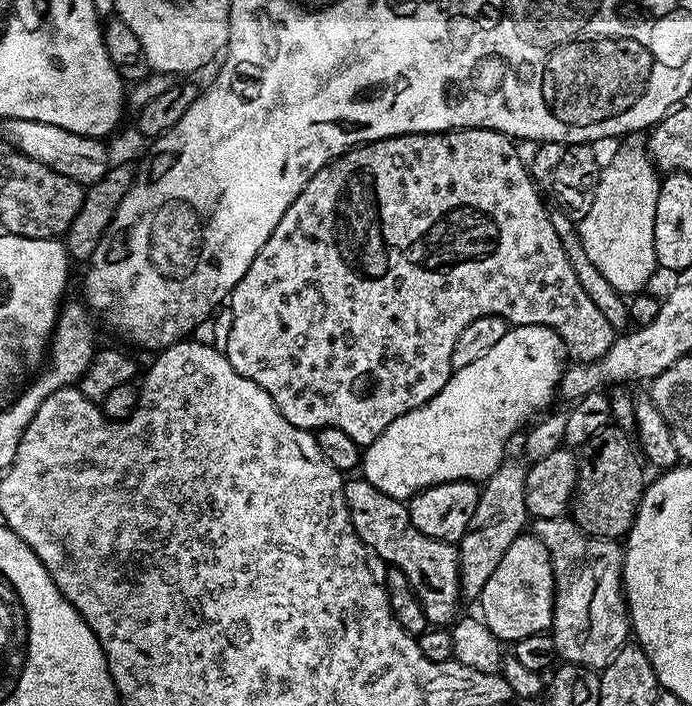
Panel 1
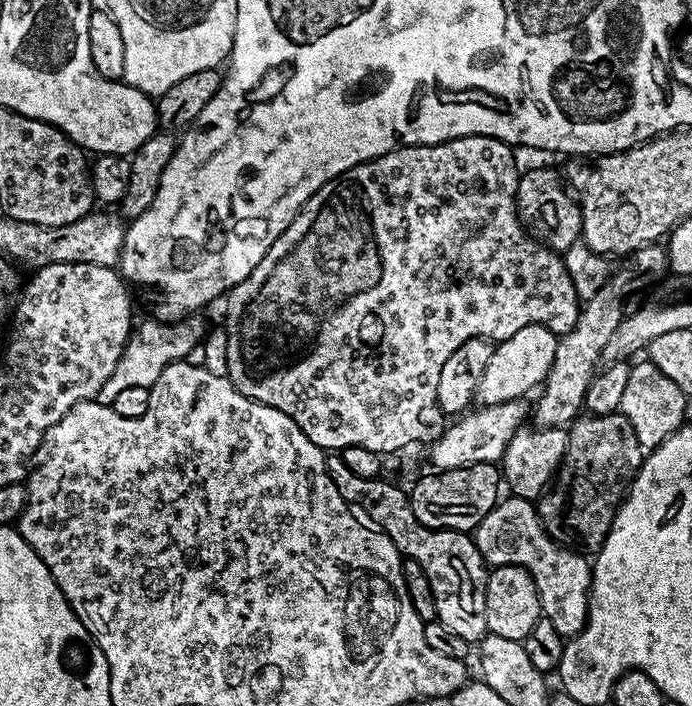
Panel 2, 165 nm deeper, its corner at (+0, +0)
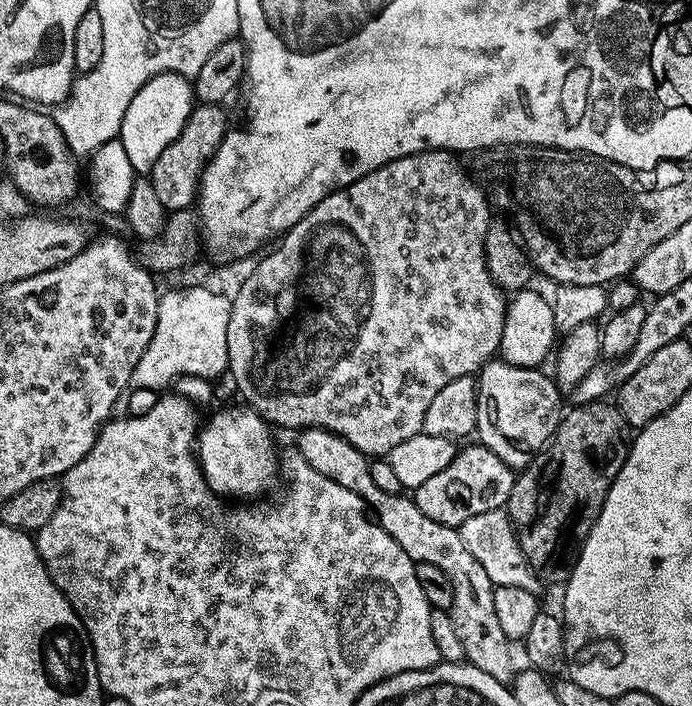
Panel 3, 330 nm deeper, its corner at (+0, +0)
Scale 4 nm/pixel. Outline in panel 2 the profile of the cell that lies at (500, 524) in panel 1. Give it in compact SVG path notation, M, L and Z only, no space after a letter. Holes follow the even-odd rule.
M656 242L636 249L624 263L622 268L615 269L609 275L607 282L593 298L581 305L574 328L557 339L551 370L548 371L543 387L539 389L540 397L536 404L534 400L535 427L567 429L581 415L586 390L597 371L600 353L622 320L624 302L632 295L645 291L644 288L653 287L669 269L667 249Z

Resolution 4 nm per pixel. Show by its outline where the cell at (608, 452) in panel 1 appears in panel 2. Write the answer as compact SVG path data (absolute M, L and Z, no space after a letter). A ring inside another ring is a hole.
M619 412L601 416L581 414L572 421L567 433L568 445L564 461L560 463L560 470L554 477L550 491L538 501L540 521L544 523L544 529L549 536L559 544L563 544L565 548L595 554L600 551L600 547L610 534L616 512L628 495L628 489L640 472L640 467L644 464L646 449L640 445L638 437L634 435L634 426L630 426L630 422L626 422L626 418Z

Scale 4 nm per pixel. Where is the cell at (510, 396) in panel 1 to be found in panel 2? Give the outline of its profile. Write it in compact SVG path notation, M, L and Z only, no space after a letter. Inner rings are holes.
M527 324L510 338L499 341L492 349L490 366L482 374L478 400L481 405L501 404L507 400L527 397L528 391L539 389L545 383L551 364L554 362L556 335L541 324Z

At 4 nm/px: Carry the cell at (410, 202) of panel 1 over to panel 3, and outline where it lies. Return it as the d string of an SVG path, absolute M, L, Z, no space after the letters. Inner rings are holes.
M445 151L410 154L394 162L386 162L386 166L378 166L378 170L358 178L358 182L348 188L340 188L322 198L318 206L311 208L292 229L284 233L279 243L271 249L273 252L259 261L256 271L238 291L238 296L231 299L230 326L226 326L228 372L244 399L241 401L253 408L269 425L277 429L328 430L350 442L352 448L365 456L384 458L390 450L394 450L394 446L424 431L426 410L430 410L430 402L434 402L438 390L442 390L446 382L479 373L499 353L506 296L490 278L484 261L490 201L483 187L471 175L468 177L456 160L459 159L453 153Z

